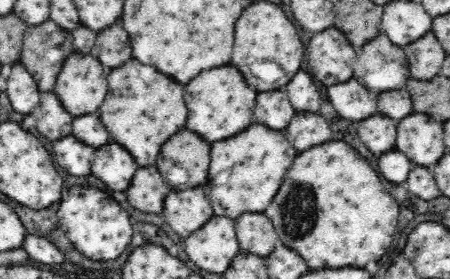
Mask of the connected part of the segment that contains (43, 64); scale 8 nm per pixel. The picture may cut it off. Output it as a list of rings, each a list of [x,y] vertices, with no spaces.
[[[47,20],[35,25],[29,25],[23,36],[20,62],[36,80],[41,92],[53,91],[63,60],[74,51],[72,32],[63,29],[66,41],[61,46],[55,46],[49,35],[62,30],[58,24]]]

